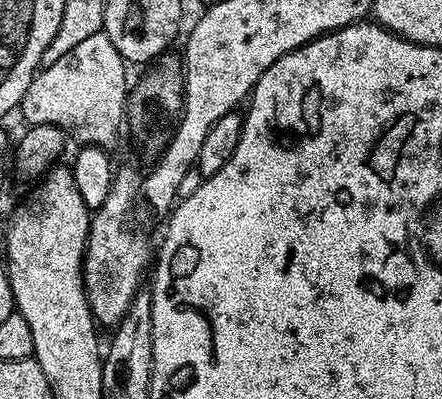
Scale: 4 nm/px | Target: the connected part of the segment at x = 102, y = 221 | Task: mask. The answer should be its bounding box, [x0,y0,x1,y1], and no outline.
[82,167,152,326]

